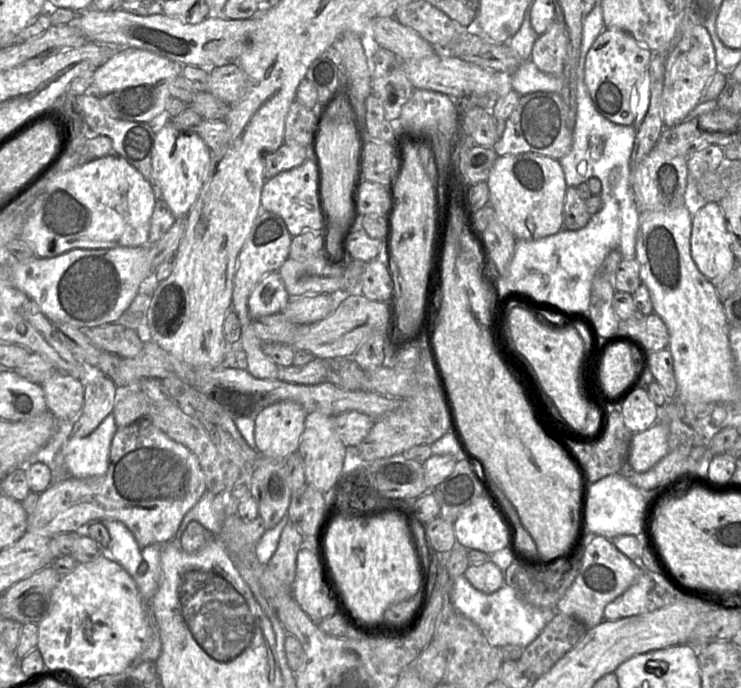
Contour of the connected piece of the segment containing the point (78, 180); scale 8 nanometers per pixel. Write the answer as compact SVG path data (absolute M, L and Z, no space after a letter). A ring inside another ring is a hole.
M110 154L98 159L94 159L81 166L68 170L60 175L55 175L48 181L45 191L38 196L28 211L28 217L20 234L20 239L29 245L36 256L41 258L51 258L61 255L73 249L108 249L115 247L144 246L149 242L149 232L151 219L157 202L156 190L153 185L125 158L116 154Z

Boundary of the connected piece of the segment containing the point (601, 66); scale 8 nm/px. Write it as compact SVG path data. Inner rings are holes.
M605 28L592 44L585 60L584 81L597 111L607 120L619 125L633 125L637 130L647 113L651 97L648 69L652 51L629 33Z

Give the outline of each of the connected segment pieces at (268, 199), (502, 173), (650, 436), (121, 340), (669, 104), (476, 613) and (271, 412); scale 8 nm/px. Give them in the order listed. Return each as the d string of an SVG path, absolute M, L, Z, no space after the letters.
M309 152L309 158L300 166L266 180L261 193L261 207L281 217L292 237L305 231L320 232L322 219L316 196L316 182L317 165Z
M533 152L499 156L486 183L490 206L516 240L537 240L563 229L568 186L559 160Z
M656 422L648 430L633 434L628 466L638 473L643 473L654 467L668 453L668 426Z
M120 323L82 330L96 347L121 357L139 355L145 344L136 330Z
M703 25L691 27L679 38L665 63L662 93L662 117L665 128L671 128L686 119L701 101L707 84L717 70L715 49L707 29Z
M461 575L453 580L452 603L460 613L478 626L490 644L496 647L517 645L523 649L526 648L538 637L544 627L556 615L556 609L539 608L523 601L517 595L513 587L508 585L503 585L499 590L491 594L483 593L474 588L464 575Z
M292 401L276 402L255 418L255 444L261 456L285 460L298 451L307 412Z

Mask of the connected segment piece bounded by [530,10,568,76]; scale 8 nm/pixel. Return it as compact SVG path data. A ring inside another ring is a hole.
M555 10L555 19L549 29L543 33L542 35L538 36L531 53L531 61L537 66L539 70L541 70L544 73L551 74L553 76L561 76L563 69L564 69L564 62L567 54L567 43L568 38L566 36L566 31L561 22L559 22L557 16L556 16L556 10Z

